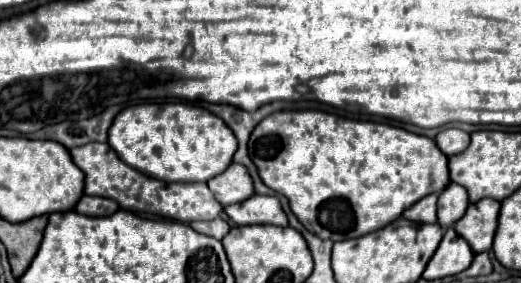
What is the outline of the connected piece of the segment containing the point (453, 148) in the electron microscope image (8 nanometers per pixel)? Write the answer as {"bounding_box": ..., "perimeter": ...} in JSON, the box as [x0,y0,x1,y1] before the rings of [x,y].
{"bounding_box":[434,128,470,156],"perimeter":[[[446,128],[446,130],[440,130],[434,140],[436,140],[436,146],[446,156],[454,156],[454,154],[460,154],[462,150],[466,150],[466,146],[470,144],[470,134],[464,130],[458,130],[458,128]]]}

